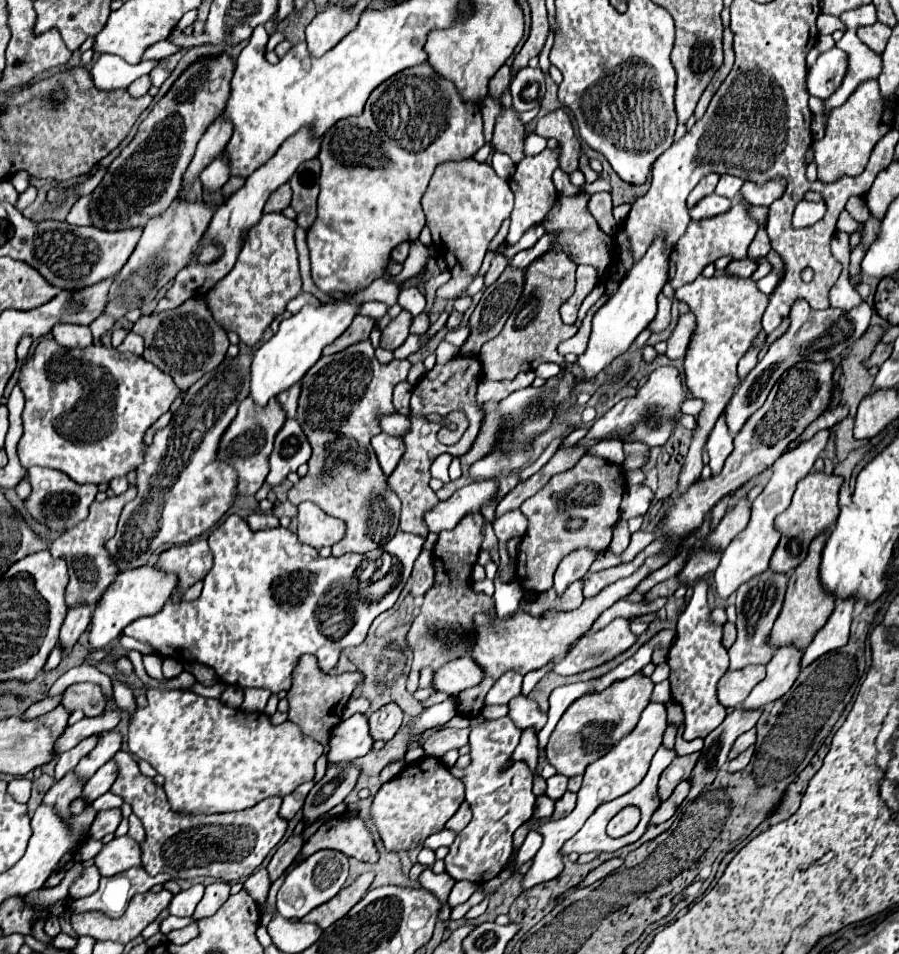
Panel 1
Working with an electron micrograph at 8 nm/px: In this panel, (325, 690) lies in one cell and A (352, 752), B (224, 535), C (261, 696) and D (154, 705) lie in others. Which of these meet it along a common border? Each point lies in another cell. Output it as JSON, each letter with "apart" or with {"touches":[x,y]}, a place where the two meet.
{"A":{"touches":[332,730]},"B":{"touches":[316,665]},"C":"apart","D":{"touches":[302,732]}}

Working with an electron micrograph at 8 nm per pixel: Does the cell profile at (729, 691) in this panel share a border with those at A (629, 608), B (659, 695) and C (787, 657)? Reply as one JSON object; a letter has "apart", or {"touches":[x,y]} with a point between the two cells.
{"A":"apart","B":"apart","C":{"touches":[755,685]}}

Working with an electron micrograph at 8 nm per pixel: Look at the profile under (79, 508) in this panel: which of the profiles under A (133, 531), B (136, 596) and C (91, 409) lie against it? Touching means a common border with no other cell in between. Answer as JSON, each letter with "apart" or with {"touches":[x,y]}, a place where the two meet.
{"A":"apart","B":"apart","C":{"touches":[65,474]}}

